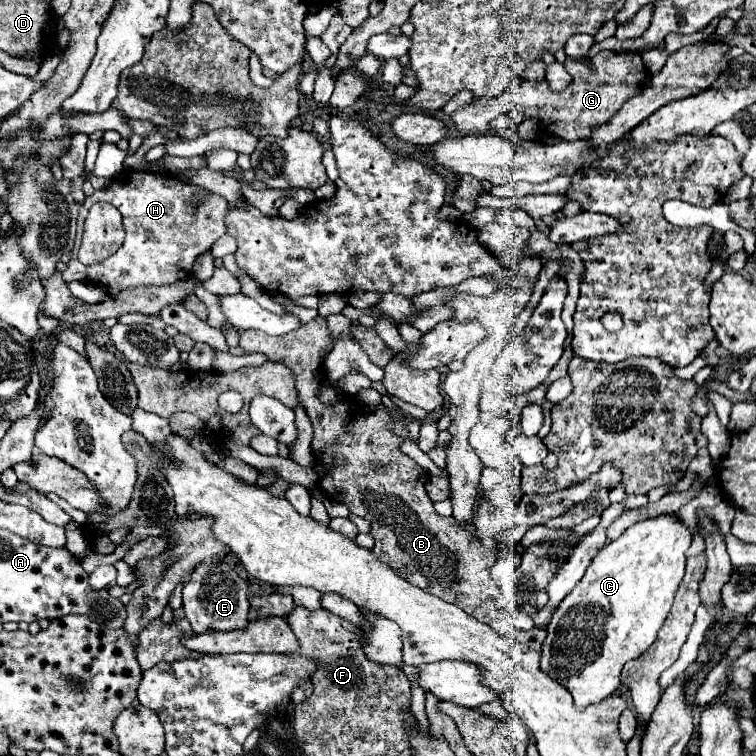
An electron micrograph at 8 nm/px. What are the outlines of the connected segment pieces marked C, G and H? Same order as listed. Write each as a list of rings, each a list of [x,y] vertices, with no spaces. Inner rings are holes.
[[[660,514],[656,518],[636,522],[624,530],[618,540],[606,544],[600,554],[596,554],[584,578],[560,602],[546,628],[548,636],[542,646],[540,668],[572,692],[576,706],[584,708],[614,694],[620,686],[622,666],[648,650],[648,646],[656,640],[656,634],[668,618],[674,594],[684,576],[686,550],[690,548],[692,536],[694,532],[682,520],[678,520],[676,514]]]
[[[602,50],[602,52],[598,52],[598,54],[592,58],[592,66],[594,66],[594,72],[590,72],[584,62],[576,62],[574,58],[568,58],[568,60],[564,62],[564,68],[566,68],[568,74],[572,74],[572,82],[570,82],[570,86],[568,86],[564,92],[558,92],[558,94],[556,94],[556,92],[550,92],[544,82],[542,82],[542,84],[532,84],[532,82],[526,82],[526,80],[524,80],[524,82],[520,82],[520,86],[510,86],[504,94],[500,94],[500,98],[474,98],[474,102],[472,102],[470,106],[458,110],[458,112],[452,116],[452,120],[456,122],[456,128],[458,128],[462,134],[474,132],[474,134],[478,134],[478,136],[484,136],[484,134],[488,134],[490,122],[492,122],[496,116],[500,116],[500,114],[504,114],[504,112],[520,110],[520,112],[526,114],[526,118],[532,118],[532,116],[540,118],[540,120],[542,120],[542,128],[544,128],[546,132],[550,132],[550,134],[558,134],[562,140],[572,142],[572,140],[588,138],[594,128],[604,126],[606,122],[610,122],[610,118],[612,118],[630,98],[642,94],[642,90],[644,90],[642,80],[646,80],[646,72],[648,72],[638,52],[612,52],[612,50]]]
[[[126,170],[118,174],[110,188],[94,192],[80,208],[78,216],[78,234],[72,248],[72,258],[64,270],[64,280],[72,282],[90,282],[102,288],[106,294],[118,294],[132,286],[150,286],[150,284],[172,284],[184,280],[192,274],[192,264],[196,258],[212,248],[212,244],[226,234],[224,218],[228,214],[228,202],[194,184],[184,184],[176,176],[164,172],[144,172],[144,170]],[[96,202],[110,202],[122,214],[122,224],[126,230],[126,240],[120,250],[106,258],[100,264],[84,266],[78,260],[78,248],[82,238],[82,226],[88,210]]]

